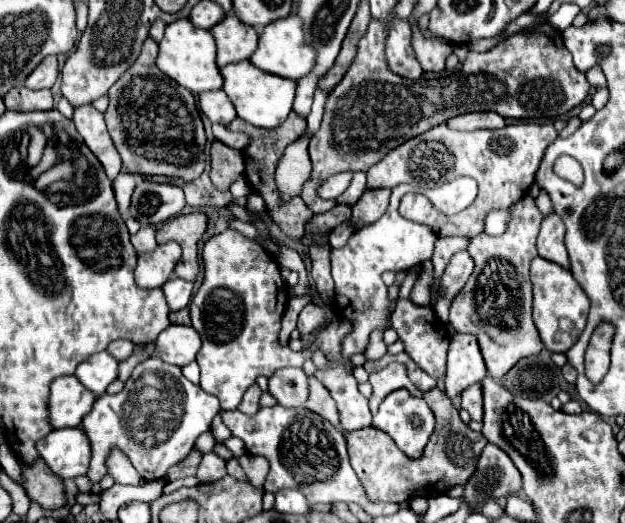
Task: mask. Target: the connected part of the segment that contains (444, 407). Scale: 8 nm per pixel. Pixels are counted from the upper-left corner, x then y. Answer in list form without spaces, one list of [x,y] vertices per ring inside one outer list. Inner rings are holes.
[[[432,388],[424,392],[424,400],[430,406],[436,426],[434,432],[422,452],[420,458],[408,458],[396,442],[384,434],[382,430],[368,426],[360,428],[356,432],[346,434],[348,442],[348,454],[350,454],[350,464],[360,478],[366,496],[372,502],[408,502],[412,498],[434,498],[446,494],[452,486],[456,484],[466,484],[470,476],[476,470],[478,458],[482,448],[486,446],[486,440],[480,432],[470,430],[458,416],[458,410],[452,406],[448,396]],[[444,484],[444,486],[438,486]]]

